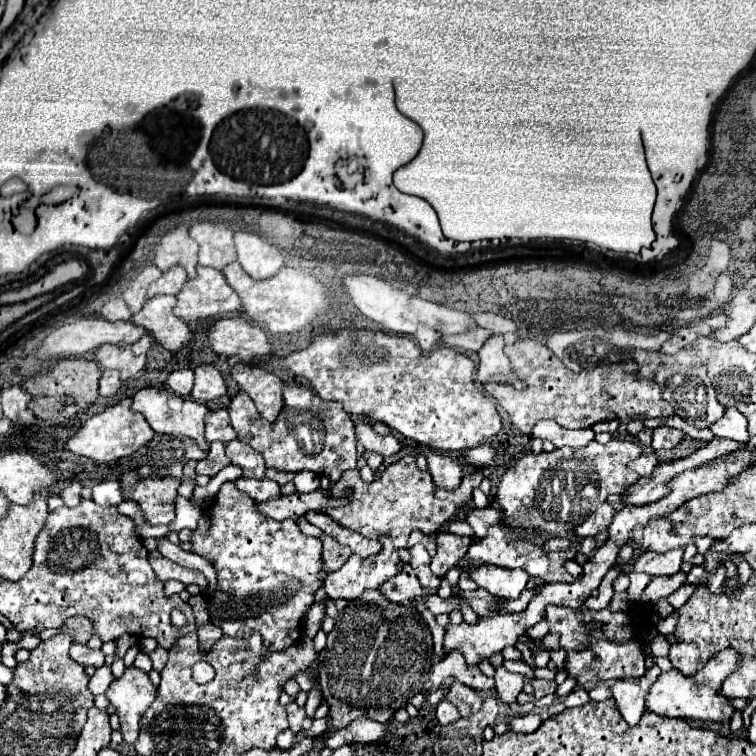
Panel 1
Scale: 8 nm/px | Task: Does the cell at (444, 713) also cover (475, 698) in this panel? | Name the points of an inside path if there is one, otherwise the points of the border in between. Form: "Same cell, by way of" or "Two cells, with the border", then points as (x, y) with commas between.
Two cells, with the border (447, 699), (454, 706), (456, 706), (461, 717)

